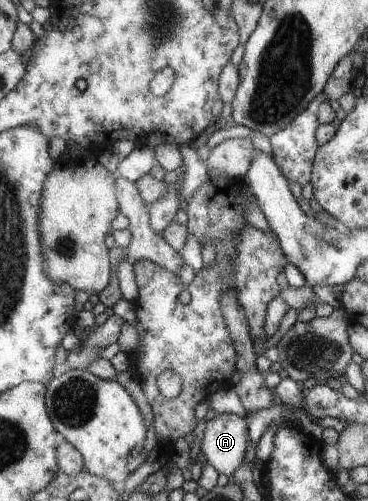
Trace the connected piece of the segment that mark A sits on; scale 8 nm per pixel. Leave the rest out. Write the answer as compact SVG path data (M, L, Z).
M221 413L206 423L200 452L220 474L229 477L244 462L249 448L247 422L234 413Z

